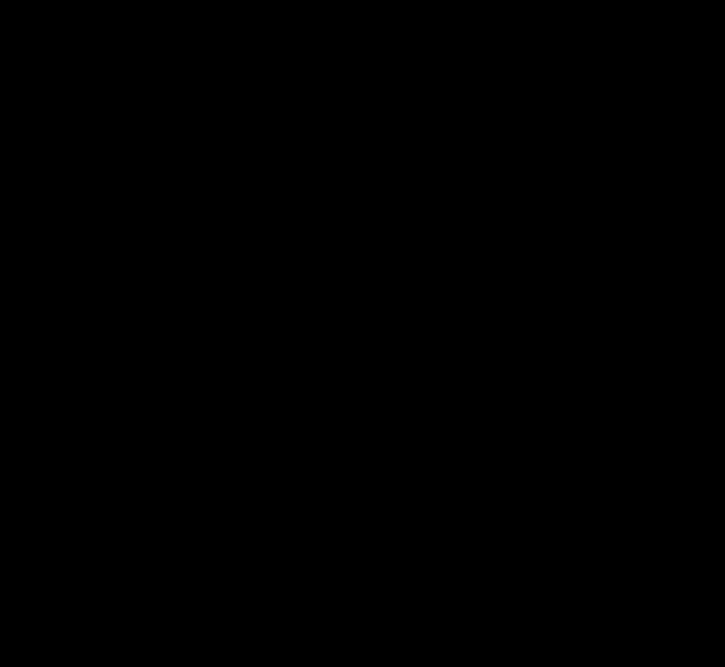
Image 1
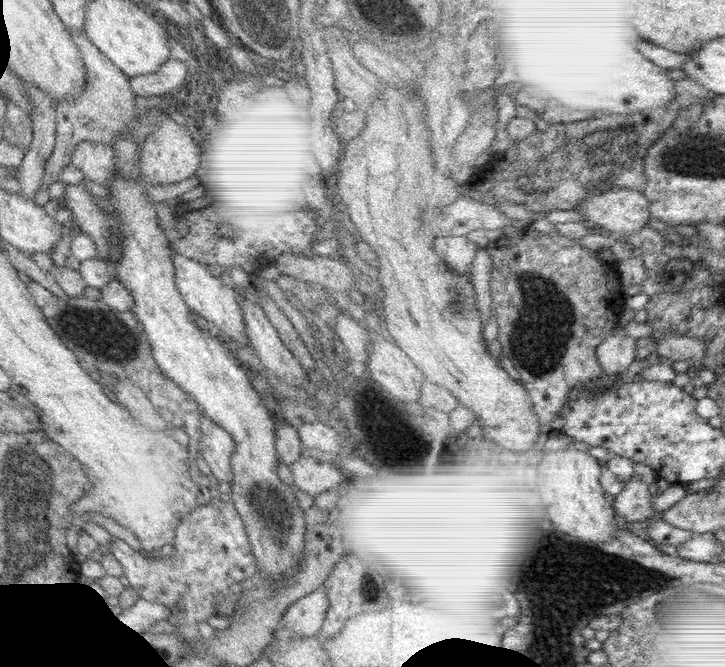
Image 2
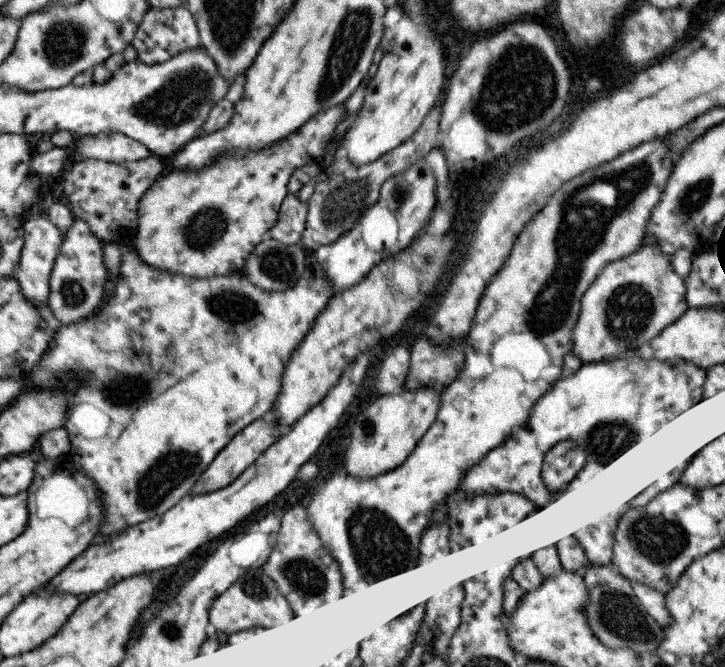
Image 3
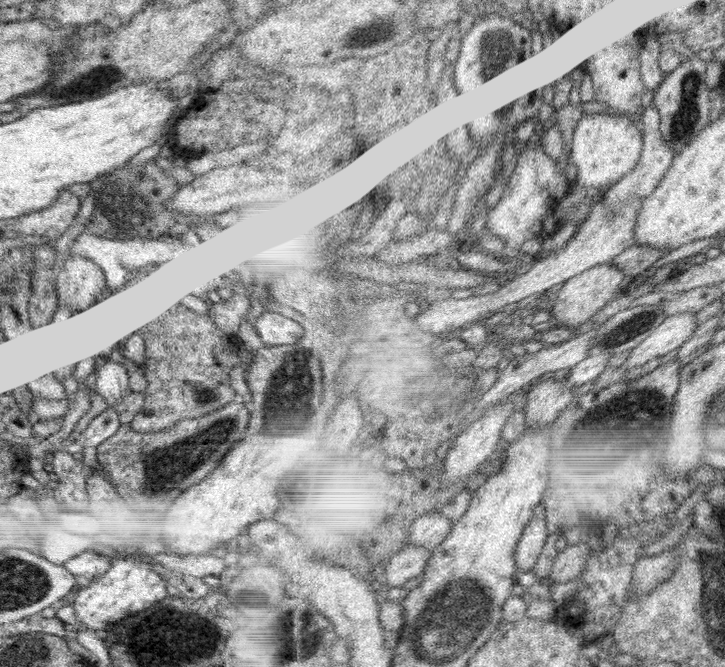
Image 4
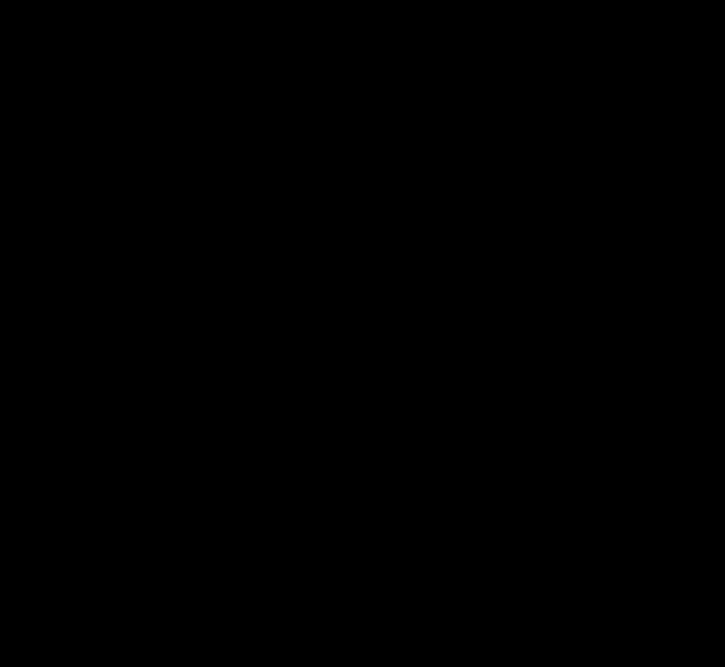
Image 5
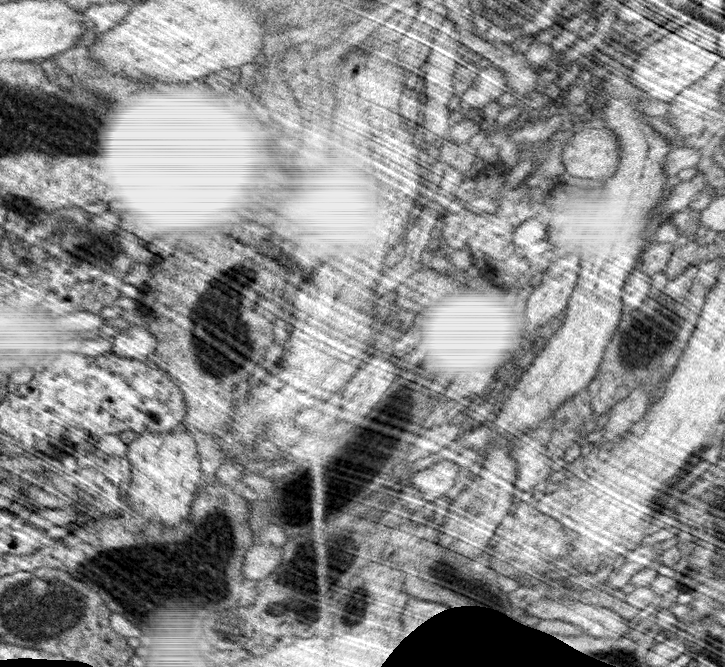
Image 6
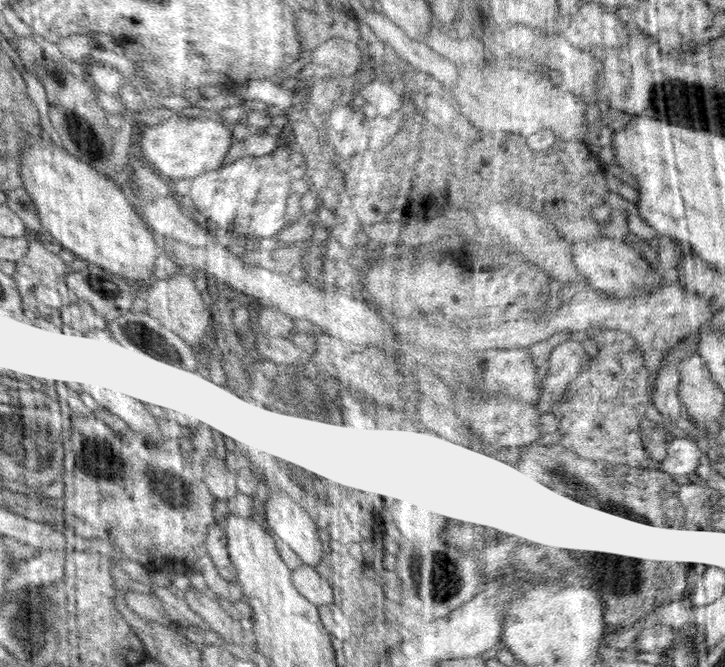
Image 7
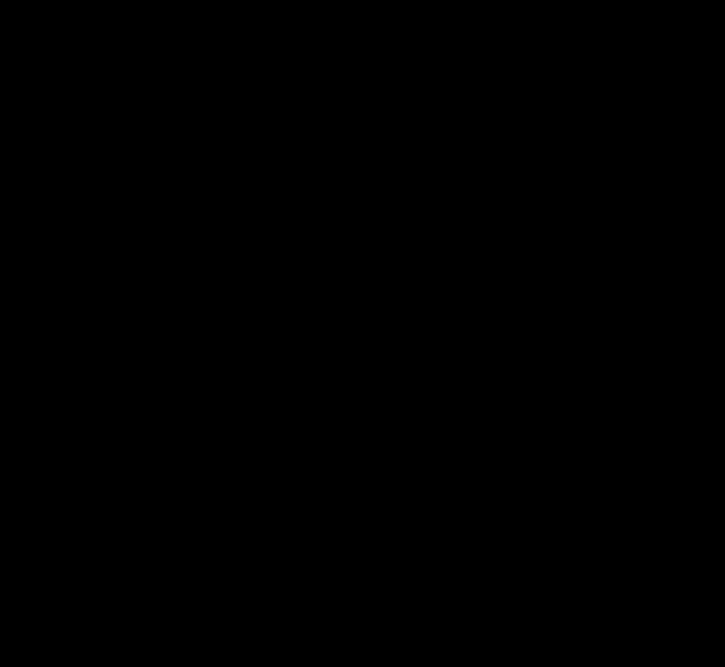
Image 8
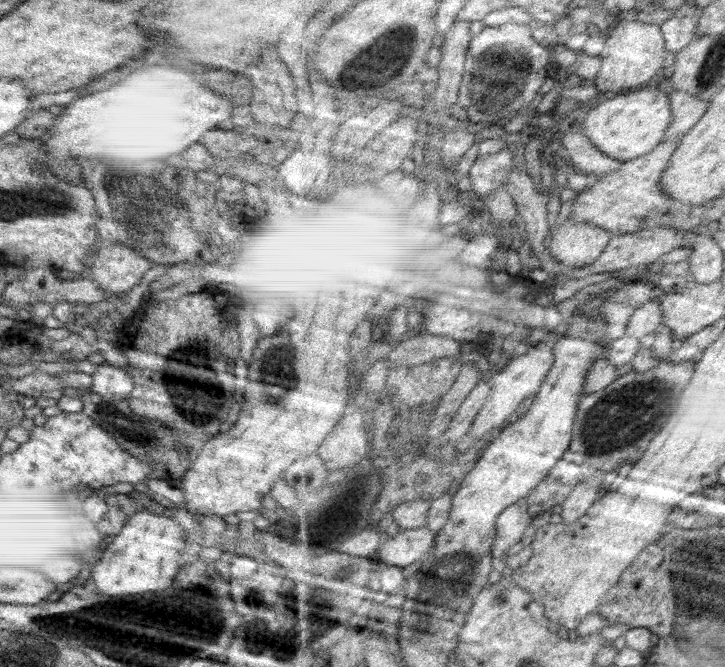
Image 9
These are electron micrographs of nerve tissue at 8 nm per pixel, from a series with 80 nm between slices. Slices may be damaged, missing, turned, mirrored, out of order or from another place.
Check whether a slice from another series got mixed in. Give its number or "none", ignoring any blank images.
3

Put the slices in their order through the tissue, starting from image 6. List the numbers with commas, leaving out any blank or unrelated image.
6, 2, 9, 4, 7

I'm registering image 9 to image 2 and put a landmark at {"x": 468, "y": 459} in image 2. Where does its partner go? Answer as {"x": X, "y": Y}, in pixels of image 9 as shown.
{"x": 266, "y": 528}

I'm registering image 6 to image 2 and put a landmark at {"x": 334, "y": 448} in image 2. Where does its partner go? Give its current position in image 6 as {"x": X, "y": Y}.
{"x": 419, "y": 454}

